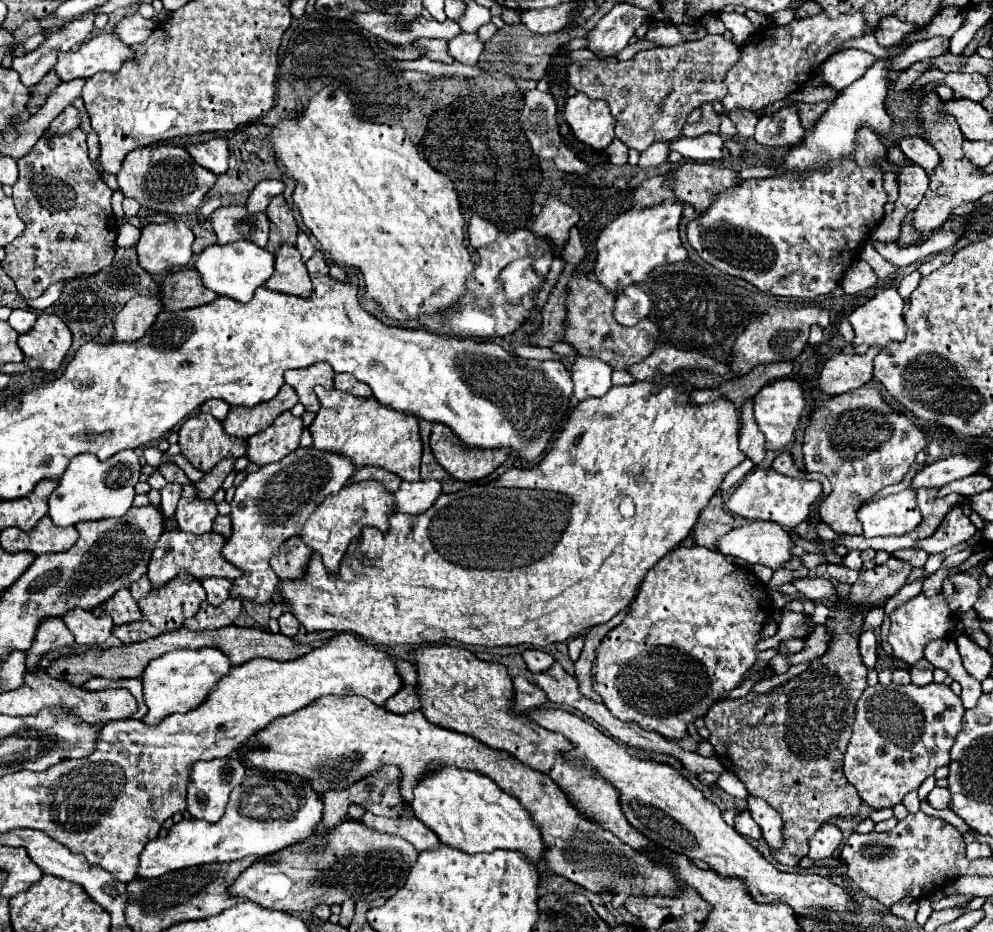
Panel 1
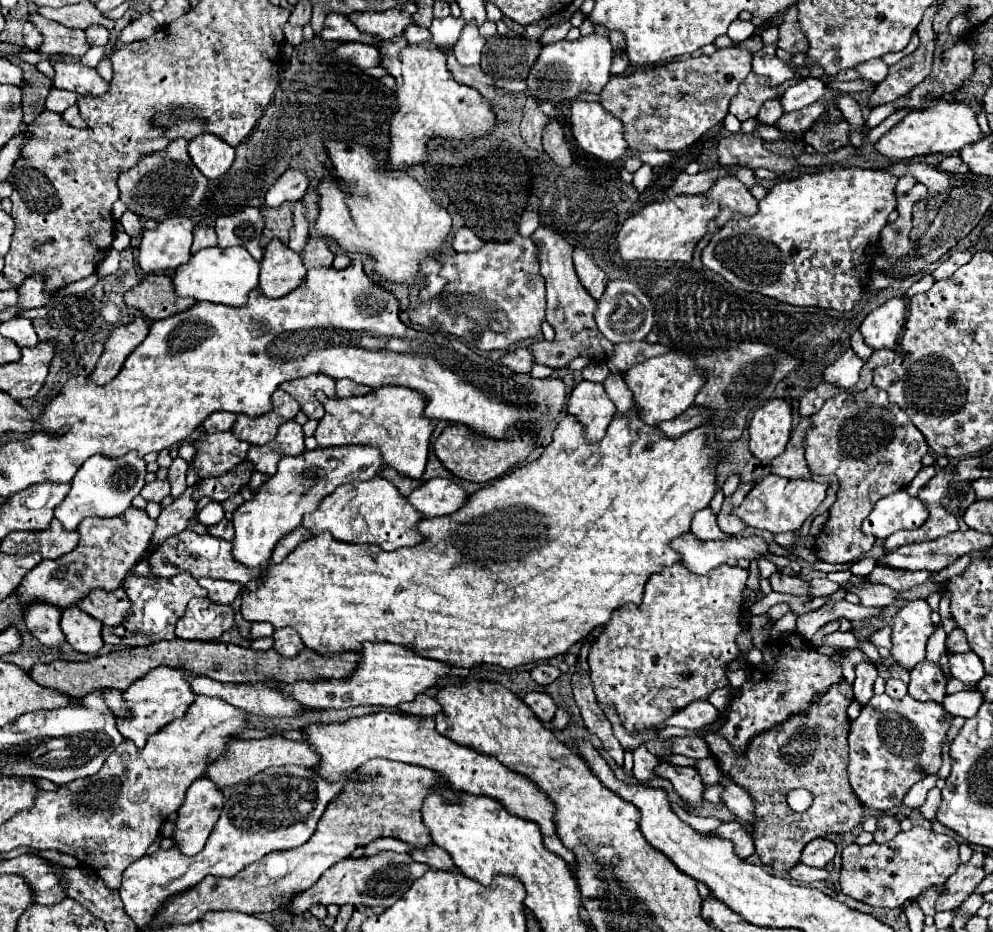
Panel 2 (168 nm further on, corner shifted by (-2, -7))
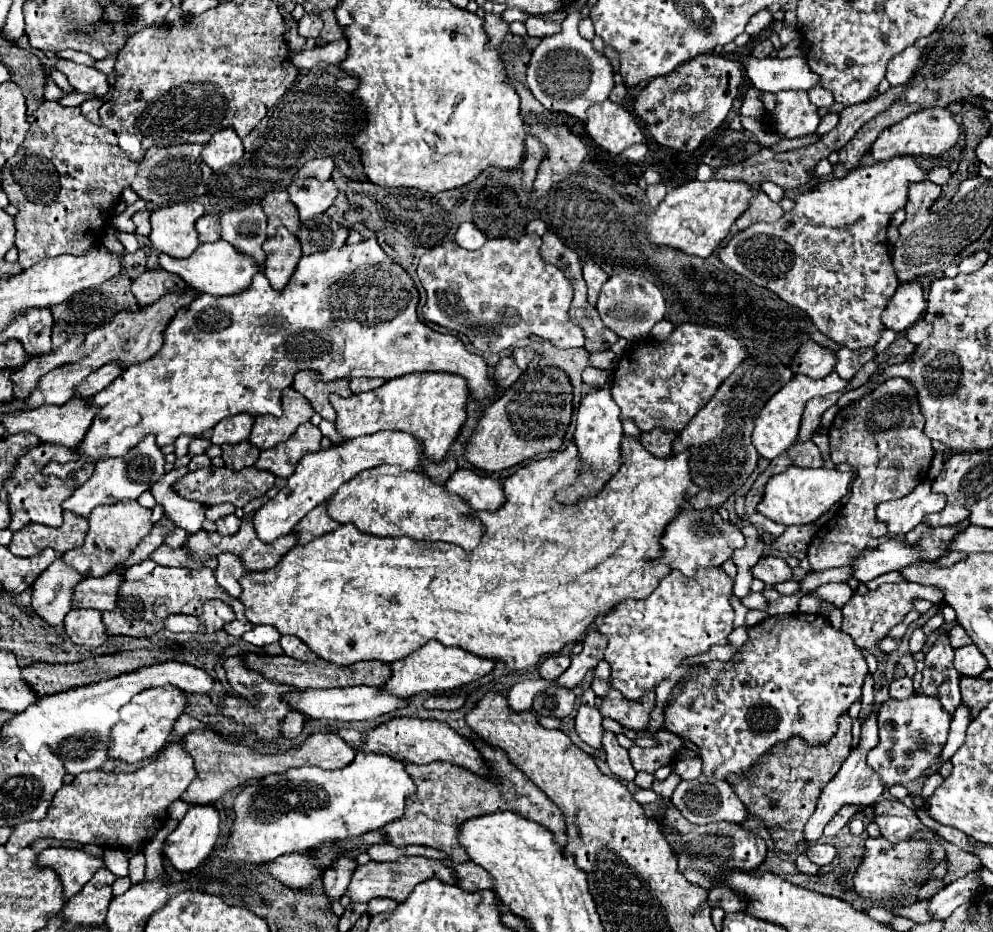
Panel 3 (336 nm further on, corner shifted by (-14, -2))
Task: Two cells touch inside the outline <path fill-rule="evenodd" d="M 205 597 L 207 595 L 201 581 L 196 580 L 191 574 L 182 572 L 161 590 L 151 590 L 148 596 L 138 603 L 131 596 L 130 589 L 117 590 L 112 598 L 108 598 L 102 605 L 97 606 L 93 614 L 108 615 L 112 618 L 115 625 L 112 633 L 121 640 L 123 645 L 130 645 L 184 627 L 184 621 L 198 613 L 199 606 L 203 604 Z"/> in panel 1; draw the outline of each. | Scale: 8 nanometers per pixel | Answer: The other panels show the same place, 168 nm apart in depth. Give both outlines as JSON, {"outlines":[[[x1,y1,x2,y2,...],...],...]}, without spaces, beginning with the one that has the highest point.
{"outlines":[[[182,572,163,586,161,590,151,590,148,596,138,602,143,619,140,622,115,626,112,633,118,637,123,645,135,644,149,638,160,636,166,632,172,632,184,627,184,621,193,618,198,613,199,606,207,597,201,581,196,580,191,574]],[[130,589,117,590,112,598,94,609,97,616,108,615,115,626,140,622,143,619,137,601,131,596]]]}

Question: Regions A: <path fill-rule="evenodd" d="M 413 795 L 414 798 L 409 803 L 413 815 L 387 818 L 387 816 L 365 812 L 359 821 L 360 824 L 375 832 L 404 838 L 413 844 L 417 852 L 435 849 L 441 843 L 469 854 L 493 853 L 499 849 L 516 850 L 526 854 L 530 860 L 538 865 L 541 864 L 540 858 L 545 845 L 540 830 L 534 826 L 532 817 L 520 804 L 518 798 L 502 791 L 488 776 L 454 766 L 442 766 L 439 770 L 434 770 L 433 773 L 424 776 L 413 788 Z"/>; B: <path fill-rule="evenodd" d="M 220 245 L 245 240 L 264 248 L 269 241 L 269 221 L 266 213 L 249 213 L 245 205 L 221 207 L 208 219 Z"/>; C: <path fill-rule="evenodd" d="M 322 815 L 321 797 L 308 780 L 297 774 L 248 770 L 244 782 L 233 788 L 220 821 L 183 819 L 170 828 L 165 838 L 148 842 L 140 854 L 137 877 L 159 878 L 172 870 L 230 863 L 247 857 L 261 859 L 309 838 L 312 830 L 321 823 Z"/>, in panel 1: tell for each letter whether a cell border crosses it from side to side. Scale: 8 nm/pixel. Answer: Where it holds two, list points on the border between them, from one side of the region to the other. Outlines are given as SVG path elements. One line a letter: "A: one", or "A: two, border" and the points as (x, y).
A: two, border (413, 815), (438, 836), (440, 843)
B: one
C: one

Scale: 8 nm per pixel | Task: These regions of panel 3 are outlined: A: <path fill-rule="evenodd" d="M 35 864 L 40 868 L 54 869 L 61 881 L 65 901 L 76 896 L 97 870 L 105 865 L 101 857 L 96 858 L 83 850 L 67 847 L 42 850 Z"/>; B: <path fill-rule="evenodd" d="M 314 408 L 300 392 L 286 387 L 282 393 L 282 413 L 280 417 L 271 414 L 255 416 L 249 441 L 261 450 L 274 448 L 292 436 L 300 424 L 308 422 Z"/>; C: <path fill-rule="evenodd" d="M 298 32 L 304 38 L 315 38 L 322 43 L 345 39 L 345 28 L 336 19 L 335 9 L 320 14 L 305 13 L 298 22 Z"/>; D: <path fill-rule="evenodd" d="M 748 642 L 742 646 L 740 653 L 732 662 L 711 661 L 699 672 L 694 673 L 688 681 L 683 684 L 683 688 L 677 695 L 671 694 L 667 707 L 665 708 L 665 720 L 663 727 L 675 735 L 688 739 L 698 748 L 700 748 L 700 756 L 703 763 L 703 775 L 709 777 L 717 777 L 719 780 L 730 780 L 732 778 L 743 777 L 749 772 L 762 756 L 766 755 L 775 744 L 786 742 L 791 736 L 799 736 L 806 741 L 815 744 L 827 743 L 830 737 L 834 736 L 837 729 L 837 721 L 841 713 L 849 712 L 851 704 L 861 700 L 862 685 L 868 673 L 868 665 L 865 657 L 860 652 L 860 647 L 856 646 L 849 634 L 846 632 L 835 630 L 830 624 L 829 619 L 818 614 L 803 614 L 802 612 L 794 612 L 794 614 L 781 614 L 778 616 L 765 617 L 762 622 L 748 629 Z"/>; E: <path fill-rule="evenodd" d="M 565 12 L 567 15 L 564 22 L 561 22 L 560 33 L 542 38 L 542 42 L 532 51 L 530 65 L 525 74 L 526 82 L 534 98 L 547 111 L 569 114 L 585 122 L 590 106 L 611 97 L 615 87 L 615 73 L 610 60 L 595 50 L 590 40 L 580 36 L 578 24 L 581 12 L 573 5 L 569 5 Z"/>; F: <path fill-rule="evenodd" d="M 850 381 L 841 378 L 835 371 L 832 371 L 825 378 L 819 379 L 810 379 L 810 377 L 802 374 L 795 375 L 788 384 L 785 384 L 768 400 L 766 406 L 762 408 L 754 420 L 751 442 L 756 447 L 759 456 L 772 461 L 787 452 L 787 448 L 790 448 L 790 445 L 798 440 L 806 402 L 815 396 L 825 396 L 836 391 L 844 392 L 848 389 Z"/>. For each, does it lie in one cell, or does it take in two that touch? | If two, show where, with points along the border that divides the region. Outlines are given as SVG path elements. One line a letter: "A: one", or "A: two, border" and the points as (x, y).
A: one
B: one
C: two, border (319, 14), (318, 17), (322, 21), (319, 32), (320, 39)
D: one
E: one
F: one

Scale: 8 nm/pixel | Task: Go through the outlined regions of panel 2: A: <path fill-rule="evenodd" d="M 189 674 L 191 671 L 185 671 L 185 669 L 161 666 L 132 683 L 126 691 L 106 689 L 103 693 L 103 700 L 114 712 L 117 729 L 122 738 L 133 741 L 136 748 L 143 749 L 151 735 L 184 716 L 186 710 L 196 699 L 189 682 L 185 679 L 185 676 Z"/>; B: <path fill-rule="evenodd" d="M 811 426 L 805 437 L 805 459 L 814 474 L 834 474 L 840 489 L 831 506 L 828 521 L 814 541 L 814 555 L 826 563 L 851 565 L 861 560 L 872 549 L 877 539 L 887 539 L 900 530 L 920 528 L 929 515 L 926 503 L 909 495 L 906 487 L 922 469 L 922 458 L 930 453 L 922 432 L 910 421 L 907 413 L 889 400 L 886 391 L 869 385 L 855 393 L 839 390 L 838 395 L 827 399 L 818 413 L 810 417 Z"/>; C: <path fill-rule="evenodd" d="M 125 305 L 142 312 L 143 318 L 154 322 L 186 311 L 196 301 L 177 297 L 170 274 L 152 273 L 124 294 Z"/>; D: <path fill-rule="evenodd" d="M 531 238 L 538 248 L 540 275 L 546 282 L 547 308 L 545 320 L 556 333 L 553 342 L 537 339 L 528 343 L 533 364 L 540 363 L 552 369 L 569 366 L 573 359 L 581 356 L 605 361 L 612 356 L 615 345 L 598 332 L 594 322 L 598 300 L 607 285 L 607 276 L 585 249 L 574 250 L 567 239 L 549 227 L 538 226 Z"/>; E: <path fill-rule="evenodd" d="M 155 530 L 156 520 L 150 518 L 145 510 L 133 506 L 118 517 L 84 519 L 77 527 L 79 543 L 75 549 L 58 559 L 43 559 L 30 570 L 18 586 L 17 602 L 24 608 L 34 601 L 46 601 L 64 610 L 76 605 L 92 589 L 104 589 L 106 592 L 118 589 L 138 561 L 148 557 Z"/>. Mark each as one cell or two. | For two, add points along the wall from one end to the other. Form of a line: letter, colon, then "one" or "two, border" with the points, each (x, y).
A: two, border (123, 691), (121, 698), (127, 713), (116, 717)
B: two, border (905, 490), (901, 488), (881, 498), (861, 522), (861, 530), (877, 538)
C: one
D: two, border (574, 250), (572, 252), (572, 264), (577, 279), (597, 302)
E: one

